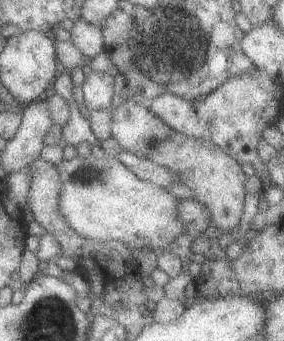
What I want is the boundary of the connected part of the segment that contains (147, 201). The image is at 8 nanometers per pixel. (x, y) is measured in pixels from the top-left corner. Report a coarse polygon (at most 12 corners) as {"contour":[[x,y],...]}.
{"contour":[[116,159],[54,166],[58,210],[99,243],[171,247],[178,198]]}

